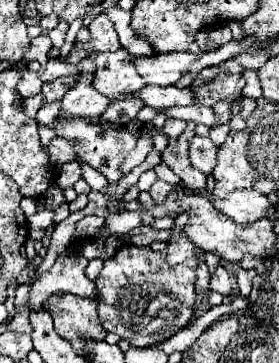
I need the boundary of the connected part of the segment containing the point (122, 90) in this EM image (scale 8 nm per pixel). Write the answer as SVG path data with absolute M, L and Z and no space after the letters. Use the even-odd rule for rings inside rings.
M118 49L116 53L98 53L94 87L102 95L108 99L124 99L144 85L146 81L136 73L126 49Z

